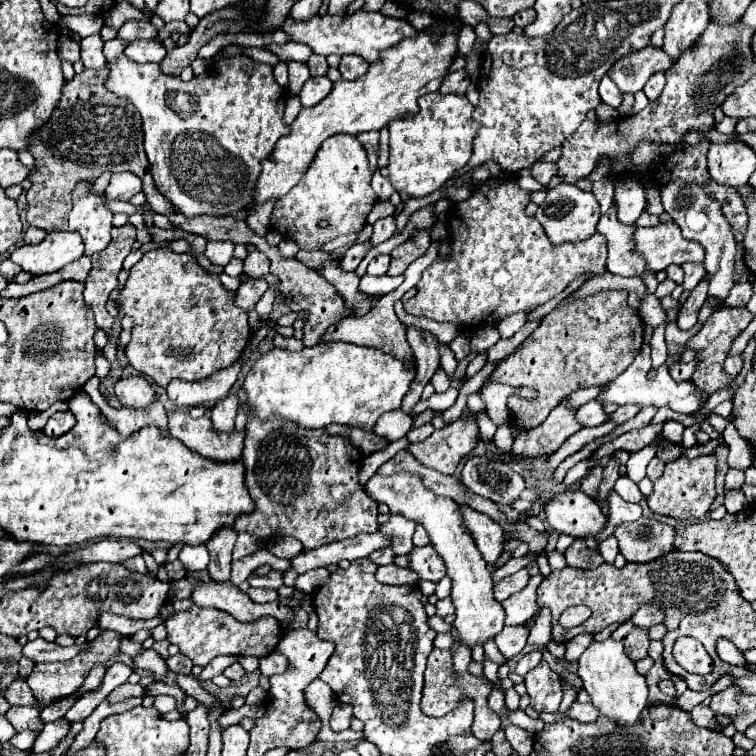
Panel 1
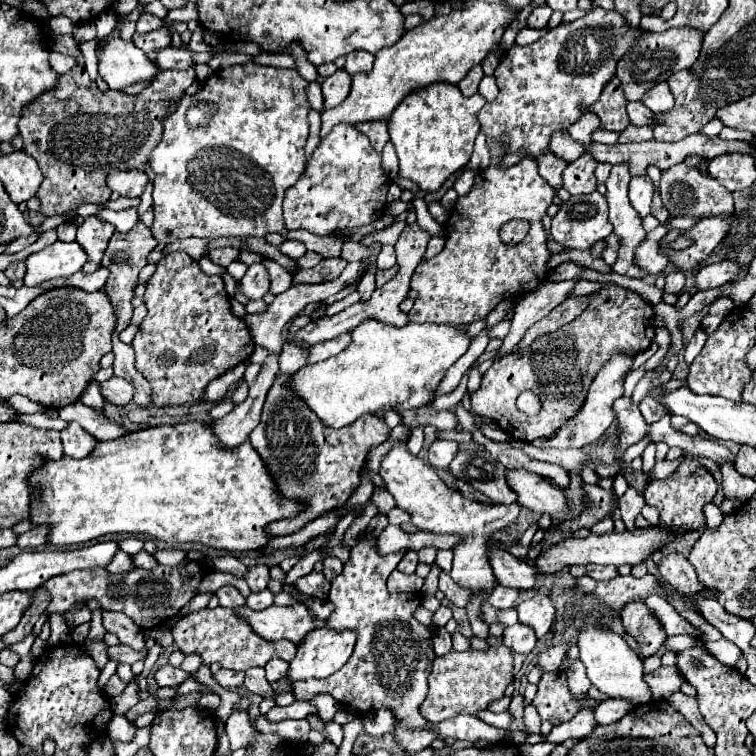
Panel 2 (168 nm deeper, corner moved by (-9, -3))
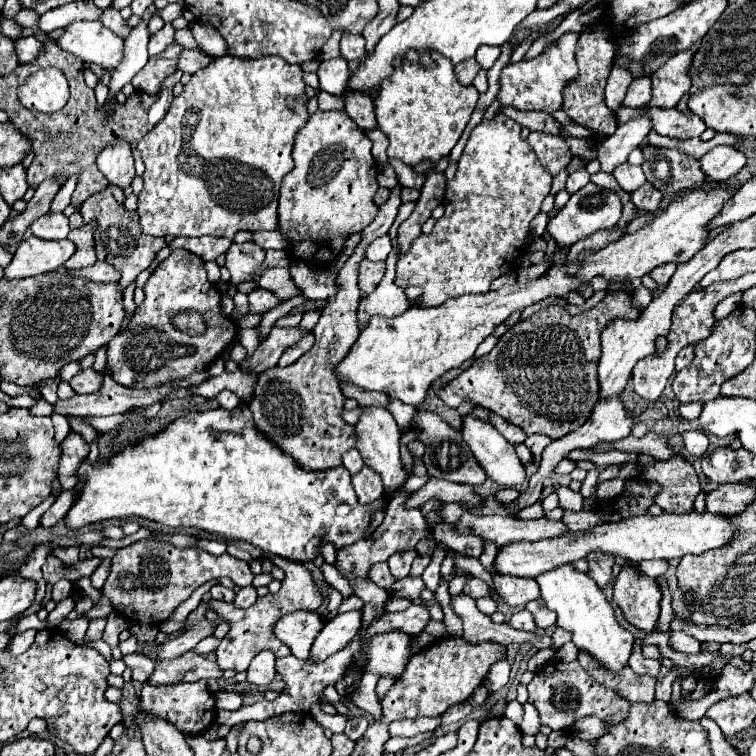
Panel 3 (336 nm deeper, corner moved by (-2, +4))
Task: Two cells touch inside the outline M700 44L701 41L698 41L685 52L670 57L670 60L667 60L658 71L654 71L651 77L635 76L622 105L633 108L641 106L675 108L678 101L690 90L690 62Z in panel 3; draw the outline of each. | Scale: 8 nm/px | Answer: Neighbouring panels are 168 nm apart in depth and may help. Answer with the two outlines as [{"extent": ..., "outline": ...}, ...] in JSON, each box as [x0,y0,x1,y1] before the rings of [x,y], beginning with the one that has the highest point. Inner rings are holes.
[{"extent":[647,41,701,108],"outline":[[[701,41],[691,45],[685,52],[676,53],[651,75],[652,95],[647,107],[675,108],[678,101],[691,87],[689,67],[693,54],[698,51]]]},{"extent":[622,75,652,108],"outline":[[[647,75],[635,76],[628,87],[626,97],[622,102],[623,106],[638,108],[647,107],[652,95],[651,77]]]}]

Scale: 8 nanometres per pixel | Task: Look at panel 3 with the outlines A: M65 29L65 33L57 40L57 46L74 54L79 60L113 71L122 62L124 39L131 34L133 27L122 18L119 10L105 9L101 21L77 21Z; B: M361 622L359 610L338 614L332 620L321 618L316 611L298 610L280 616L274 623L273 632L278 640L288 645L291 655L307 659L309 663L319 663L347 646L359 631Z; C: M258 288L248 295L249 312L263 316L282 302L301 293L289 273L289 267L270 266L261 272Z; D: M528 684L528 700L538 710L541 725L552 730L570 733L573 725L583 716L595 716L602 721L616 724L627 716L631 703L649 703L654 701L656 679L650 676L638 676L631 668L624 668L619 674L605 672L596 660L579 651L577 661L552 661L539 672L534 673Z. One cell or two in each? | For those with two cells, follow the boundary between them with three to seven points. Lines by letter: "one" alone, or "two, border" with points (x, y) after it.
A: two, border (100, 21), (112, 30), (123, 39)
B: two, border (324, 619), (322, 627), (311, 643), (307, 658)
C: two, border (258, 287), (270, 289), (279, 298), (285, 300)
D: two, border (577, 660), (579, 665), (596, 682), (613, 689), (630, 703)

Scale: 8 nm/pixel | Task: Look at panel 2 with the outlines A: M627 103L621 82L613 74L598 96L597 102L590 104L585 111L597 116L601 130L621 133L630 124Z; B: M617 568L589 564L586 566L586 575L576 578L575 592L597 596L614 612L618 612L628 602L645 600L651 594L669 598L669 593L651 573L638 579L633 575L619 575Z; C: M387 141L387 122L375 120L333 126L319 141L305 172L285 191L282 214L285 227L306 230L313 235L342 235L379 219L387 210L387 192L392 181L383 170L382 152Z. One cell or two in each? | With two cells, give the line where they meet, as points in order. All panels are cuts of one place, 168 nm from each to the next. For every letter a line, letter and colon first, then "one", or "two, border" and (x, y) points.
A: one
B: two, border (586, 575), (596, 580), (609, 579), (619, 575)
C: two, border (355, 124), (371, 145), (381, 153)

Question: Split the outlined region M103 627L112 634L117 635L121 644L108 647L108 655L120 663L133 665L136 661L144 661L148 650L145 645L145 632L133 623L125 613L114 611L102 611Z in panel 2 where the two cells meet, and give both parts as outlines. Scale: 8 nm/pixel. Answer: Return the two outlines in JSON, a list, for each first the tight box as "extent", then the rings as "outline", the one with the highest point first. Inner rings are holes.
[{"extent":[102,610,146,651],"outline":[[[103,610],[102,622],[109,633],[117,635],[121,644],[128,645],[136,651],[146,649],[146,631],[140,629],[125,613]]]},{"extent":[108,644,148,665],"outline":[[[120,644],[114,647],[108,647],[108,655],[111,659],[116,659],[120,661],[120,663],[127,663],[129,665],[133,665],[136,661],[144,661],[147,658],[148,650],[142,649],[140,651],[136,651],[128,645]]]}]

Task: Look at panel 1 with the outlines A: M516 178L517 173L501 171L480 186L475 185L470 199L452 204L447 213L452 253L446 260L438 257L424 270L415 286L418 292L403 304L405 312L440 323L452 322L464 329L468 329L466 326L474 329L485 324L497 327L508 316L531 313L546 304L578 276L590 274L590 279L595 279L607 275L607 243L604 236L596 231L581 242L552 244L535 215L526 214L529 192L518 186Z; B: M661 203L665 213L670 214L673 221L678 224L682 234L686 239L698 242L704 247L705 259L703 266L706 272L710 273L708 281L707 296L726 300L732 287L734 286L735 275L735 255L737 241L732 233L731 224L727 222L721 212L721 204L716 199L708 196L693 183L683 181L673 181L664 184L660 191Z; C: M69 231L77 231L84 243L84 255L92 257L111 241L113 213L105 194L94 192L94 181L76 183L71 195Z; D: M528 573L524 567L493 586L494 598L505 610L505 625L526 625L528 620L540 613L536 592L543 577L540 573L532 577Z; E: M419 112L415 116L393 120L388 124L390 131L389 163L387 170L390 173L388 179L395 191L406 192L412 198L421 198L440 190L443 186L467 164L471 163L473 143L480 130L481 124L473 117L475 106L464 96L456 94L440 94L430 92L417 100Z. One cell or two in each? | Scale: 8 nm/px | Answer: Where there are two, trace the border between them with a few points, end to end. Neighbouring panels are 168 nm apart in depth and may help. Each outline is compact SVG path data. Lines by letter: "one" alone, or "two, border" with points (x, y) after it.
A: one
B: one
C: one
D: two, border (531, 577), (523, 588), (506, 597), (501, 603)
E: one

